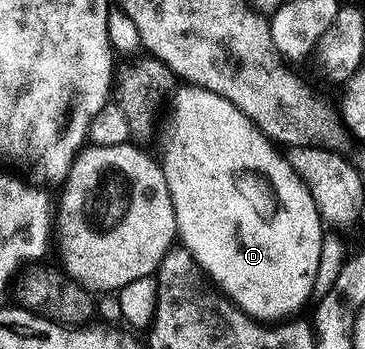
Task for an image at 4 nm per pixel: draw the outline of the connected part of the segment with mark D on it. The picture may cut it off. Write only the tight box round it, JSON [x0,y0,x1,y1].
[156,86,324,292]

